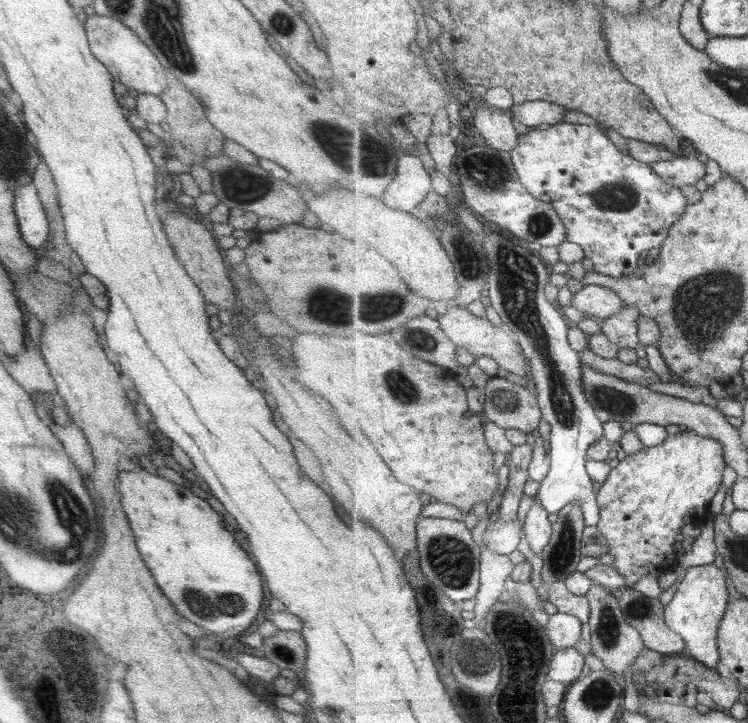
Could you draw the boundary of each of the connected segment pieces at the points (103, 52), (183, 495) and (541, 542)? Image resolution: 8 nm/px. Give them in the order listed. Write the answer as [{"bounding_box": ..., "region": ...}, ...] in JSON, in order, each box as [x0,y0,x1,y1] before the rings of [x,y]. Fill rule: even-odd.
[{"bounding_box":[82,16,167,96],"region":[[[85,16],[82,18],[89,50],[95,59],[99,59],[113,82],[124,84],[127,89],[136,90],[137,93],[159,96],[167,88],[166,69],[157,60],[157,57],[149,50],[146,44],[139,40],[129,28],[125,28],[121,22],[105,16]]]},{"bounding_box":[116,466,263,638],"region":[[[141,466],[137,472],[119,471],[116,487],[120,492],[121,508],[131,532],[135,534],[135,544],[141,552],[141,558],[179,615],[185,616],[203,630],[217,634],[219,638],[239,634],[255,618],[261,618],[263,588],[254,559],[247,558],[243,548],[233,540],[233,534],[223,528],[221,516],[205,500],[191,494],[185,486],[159,478],[155,472],[145,472]]]},{"bounding_box":[524,495,554,555],"region":[[[536,495],[533,499],[534,502],[524,519],[524,534],[532,553],[541,555],[551,542],[554,524],[549,522],[549,512],[541,505]]]}]

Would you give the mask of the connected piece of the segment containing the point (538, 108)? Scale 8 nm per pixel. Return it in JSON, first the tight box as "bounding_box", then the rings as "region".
{"bounding_box":[511,100,569,127],"region":[[[535,100],[533,102],[523,102],[523,104],[514,104],[511,108],[513,117],[526,127],[539,126],[539,124],[559,124],[565,119],[569,110],[565,106],[545,102],[544,100]]]}

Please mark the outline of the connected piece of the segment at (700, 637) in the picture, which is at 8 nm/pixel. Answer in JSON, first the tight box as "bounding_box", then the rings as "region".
{"bounding_box":[666,564,730,668],"region":[[[709,564],[691,566],[685,578],[677,585],[672,601],[666,606],[666,623],[685,639],[687,654],[709,668],[717,668],[717,662],[720,660],[717,637],[730,603],[727,573],[715,564]]]}

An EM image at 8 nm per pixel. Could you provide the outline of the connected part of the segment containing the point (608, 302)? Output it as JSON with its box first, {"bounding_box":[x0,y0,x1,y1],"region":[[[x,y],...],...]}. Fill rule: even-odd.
{"bounding_box":[571,285,623,319],"region":[[[584,285],[572,296],[571,305],[588,319],[588,315],[599,319],[611,319],[623,308],[623,300],[615,290],[599,285]]]}

